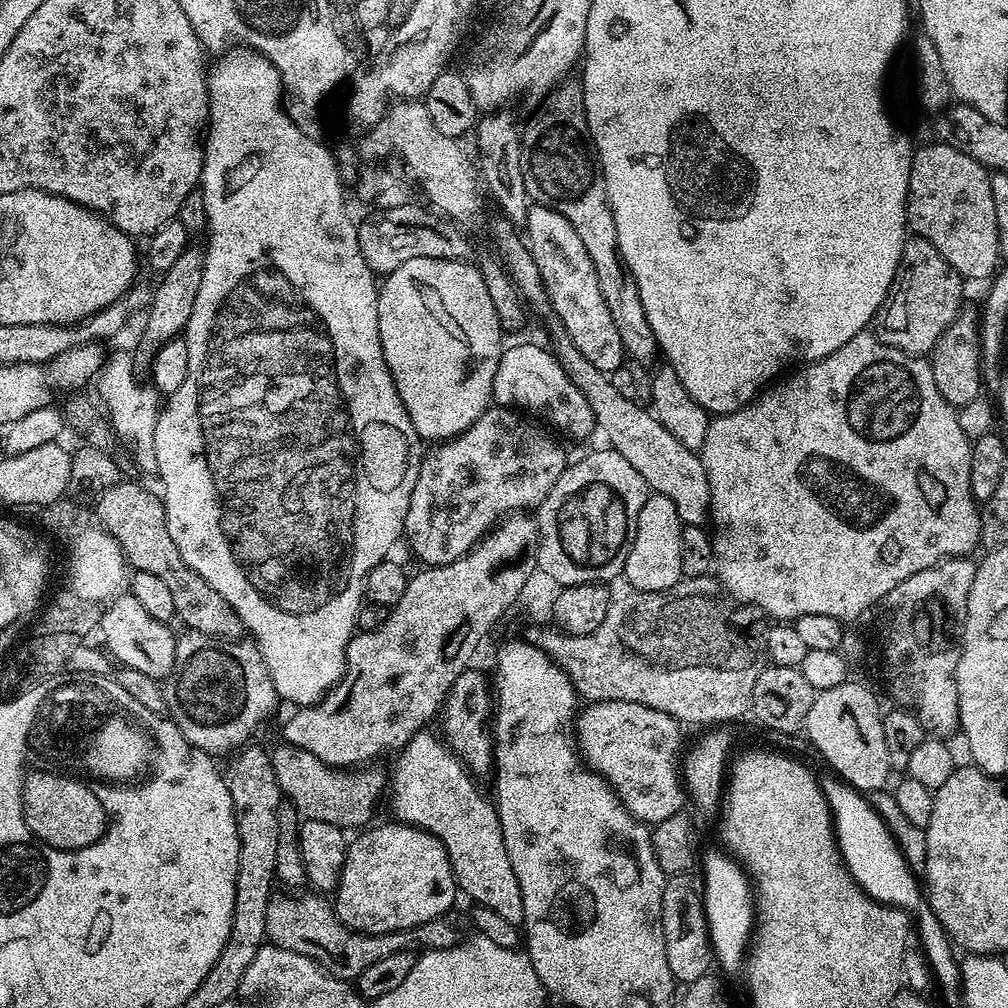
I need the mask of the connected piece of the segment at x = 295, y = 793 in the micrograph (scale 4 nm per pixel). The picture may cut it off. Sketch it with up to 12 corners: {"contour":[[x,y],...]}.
{"contour":[[292,744],[270,752],[301,817],[360,830],[386,776],[341,770]]}

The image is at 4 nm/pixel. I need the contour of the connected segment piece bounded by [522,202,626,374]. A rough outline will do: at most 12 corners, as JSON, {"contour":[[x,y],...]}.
{"contour":[[551,203],[522,228],[555,319],[611,374],[626,353],[578,230]]}

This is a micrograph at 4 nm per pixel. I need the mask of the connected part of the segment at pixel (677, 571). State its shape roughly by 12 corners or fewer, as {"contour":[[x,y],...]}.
{"contour":[[670,498],[638,510],[623,579],[637,592],[682,580],[682,521]]}

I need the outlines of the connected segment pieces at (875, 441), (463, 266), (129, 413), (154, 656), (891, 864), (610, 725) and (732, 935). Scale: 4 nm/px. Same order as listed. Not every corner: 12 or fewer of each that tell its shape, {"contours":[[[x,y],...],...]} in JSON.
{"contours":[[[865,330],[713,415],[714,572],[849,622],[976,548],[973,441]],[[410,258],[376,297],[415,435],[493,399],[502,316],[479,267]],[[126,352],[96,380],[115,433],[144,456],[139,473],[159,479],[154,434],[159,395],[142,386]],[[131,594],[105,610],[103,647],[153,680],[171,677],[177,633]],[[821,777],[841,856],[877,903],[924,894],[862,792]],[[598,700],[583,763],[654,826],[685,807],[681,721]],[[725,851],[702,860],[713,959],[743,969],[754,894]]]}

